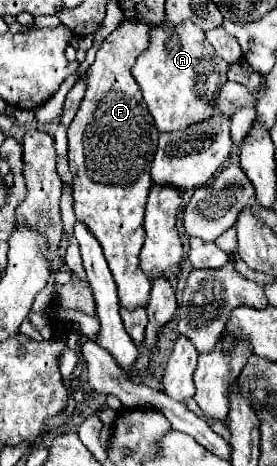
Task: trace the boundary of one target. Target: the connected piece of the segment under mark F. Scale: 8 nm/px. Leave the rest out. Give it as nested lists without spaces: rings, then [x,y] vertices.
[[[128,20],[120,24],[102,44],[94,64],[84,72],[86,94],[68,126],[68,158],[74,174],[74,212],[82,218],[100,242],[110,272],[118,286],[120,306],[126,310],[144,308],[150,300],[150,280],[138,268],[138,254],[144,244],[144,206],[152,186],[150,166],[158,146],[158,132],[132,78],[136,58],[148,48],[150,24]]]

